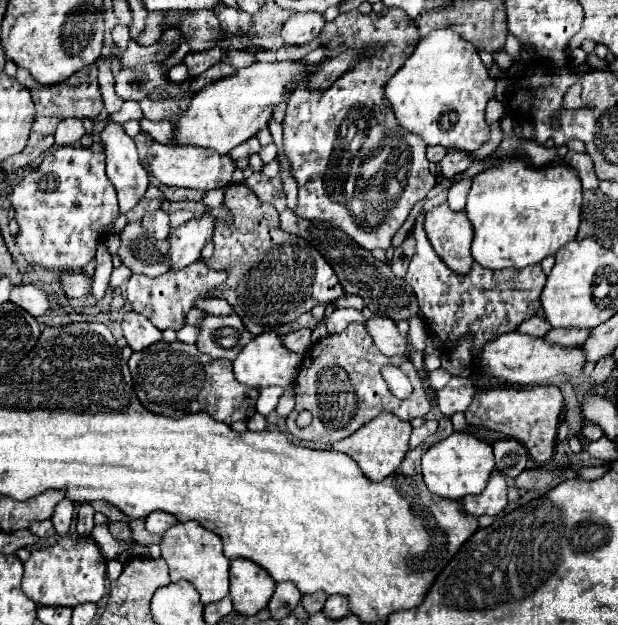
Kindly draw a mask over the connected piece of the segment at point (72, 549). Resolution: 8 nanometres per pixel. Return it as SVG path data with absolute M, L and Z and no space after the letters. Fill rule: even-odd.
M62 538L54 546L32 550L24 564L22 590L38 606L78 606L84 602L98 602L106 592L106 560L92 538Z

